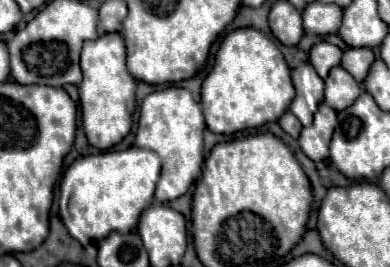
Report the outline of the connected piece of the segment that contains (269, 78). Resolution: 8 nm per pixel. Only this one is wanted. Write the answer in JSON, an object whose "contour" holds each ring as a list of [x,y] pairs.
{"contour":[[[246,27],[228,33],[214,57],[214,67],[202,83],[202,109],[212,133],[236,133],[278,121],[294,99],[290,67],[278,45],[262,31]]]}

